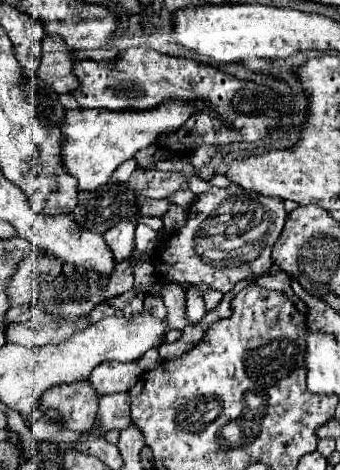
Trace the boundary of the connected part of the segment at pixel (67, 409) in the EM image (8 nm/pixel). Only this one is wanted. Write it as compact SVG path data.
M88 379L54 385L40 401L40 417L44 417L50 409L56 409L62 413L66 427L72 431L92 429L98 413L98 393Z

